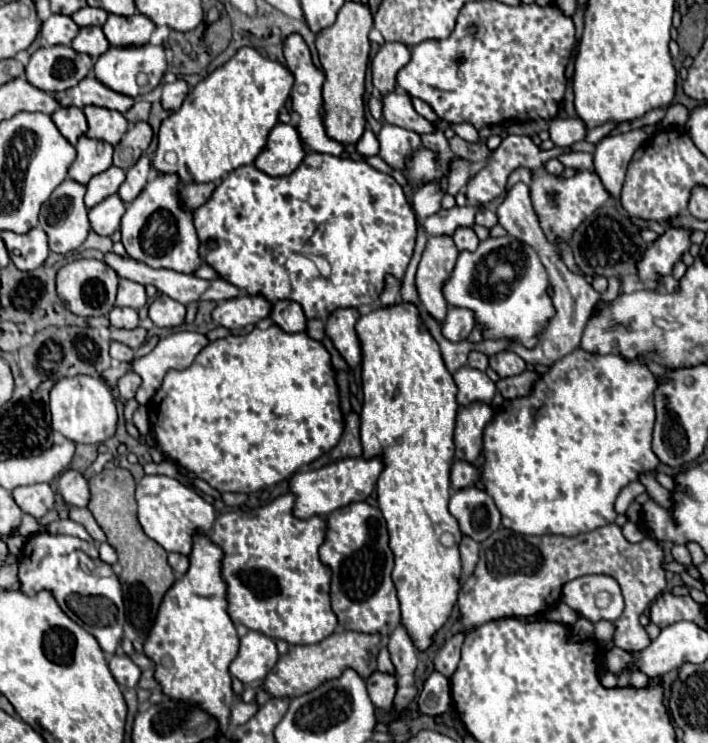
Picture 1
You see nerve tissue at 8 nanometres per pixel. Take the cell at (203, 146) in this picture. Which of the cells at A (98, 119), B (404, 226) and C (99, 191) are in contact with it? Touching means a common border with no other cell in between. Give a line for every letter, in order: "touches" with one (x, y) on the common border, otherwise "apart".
A: apart
B: touches (233, 170)
C: apart

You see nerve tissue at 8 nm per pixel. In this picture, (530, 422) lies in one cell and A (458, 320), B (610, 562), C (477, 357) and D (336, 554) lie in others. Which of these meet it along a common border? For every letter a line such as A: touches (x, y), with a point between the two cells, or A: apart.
A: apart
B: touches (555, 534)
C: apart
D: apart

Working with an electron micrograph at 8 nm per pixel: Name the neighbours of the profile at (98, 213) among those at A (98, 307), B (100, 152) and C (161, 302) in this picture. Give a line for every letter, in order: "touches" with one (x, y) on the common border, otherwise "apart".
A: apart
B: apart
C: apart

